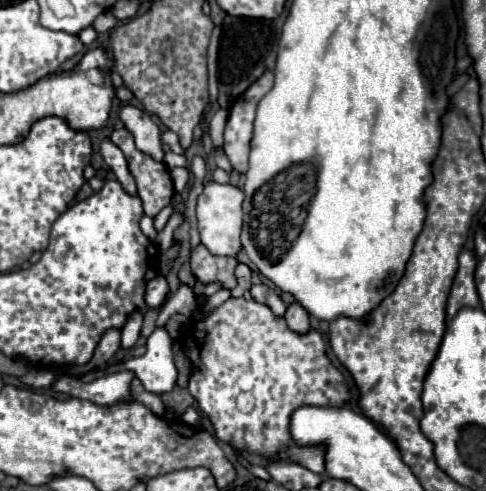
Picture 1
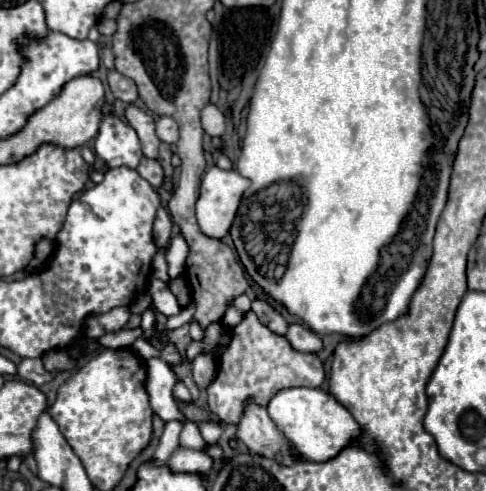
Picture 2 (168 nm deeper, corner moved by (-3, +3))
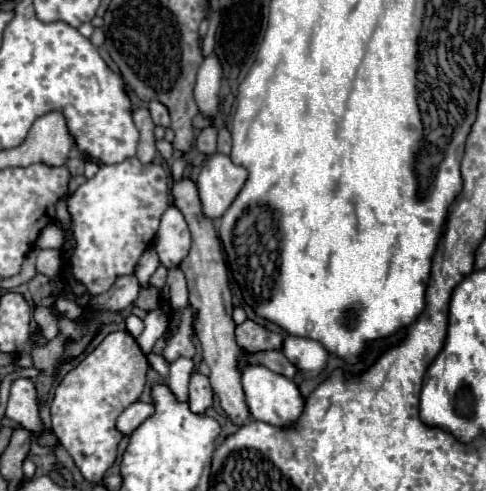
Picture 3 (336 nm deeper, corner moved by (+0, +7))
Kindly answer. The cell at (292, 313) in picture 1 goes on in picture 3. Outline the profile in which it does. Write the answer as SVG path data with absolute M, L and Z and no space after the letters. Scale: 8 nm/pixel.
M285 337L283 343L283 355L299 367L299 373L303 377L317 377L325 365L327 365L327 353L317 345L317 341L305 341L303 337Z

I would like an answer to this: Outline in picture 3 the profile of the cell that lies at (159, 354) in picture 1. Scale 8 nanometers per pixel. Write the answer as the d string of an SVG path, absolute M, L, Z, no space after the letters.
M133 403L117 417L115 427L117 427L117 431L121 435L131 435L133 429L137 429L137 425L141 425L141 421L145 421L145 417L149 417L149 413L153 413L153 405L149 405L149 403Z

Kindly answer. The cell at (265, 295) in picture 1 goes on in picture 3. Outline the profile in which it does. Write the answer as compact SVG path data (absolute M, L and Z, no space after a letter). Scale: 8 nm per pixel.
M245 321L235 329L237 345L247 353L261 353L261 351L281 351L283 337L279 333L271 333L257 325L255 321Z

